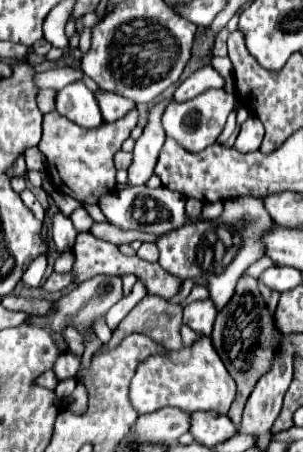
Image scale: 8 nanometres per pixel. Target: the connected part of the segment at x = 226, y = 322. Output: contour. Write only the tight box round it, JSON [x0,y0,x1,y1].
[212,275,280,425]

